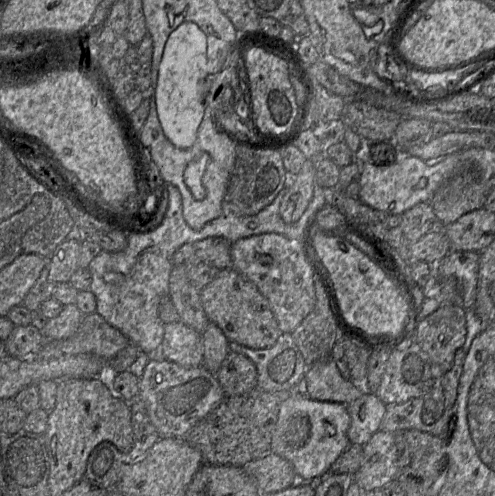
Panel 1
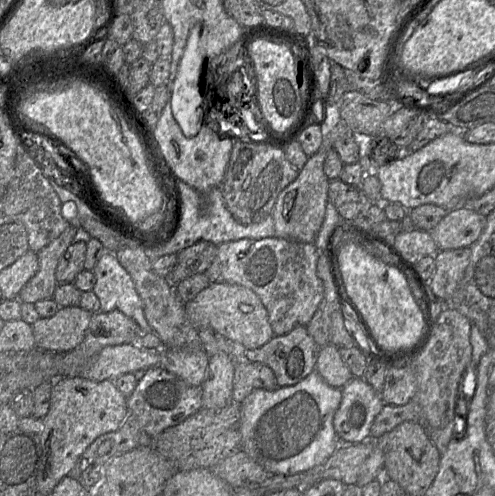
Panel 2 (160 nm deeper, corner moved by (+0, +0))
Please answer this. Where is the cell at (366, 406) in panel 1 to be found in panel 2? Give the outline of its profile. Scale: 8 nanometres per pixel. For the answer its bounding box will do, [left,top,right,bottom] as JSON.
[333,377,385,444]

